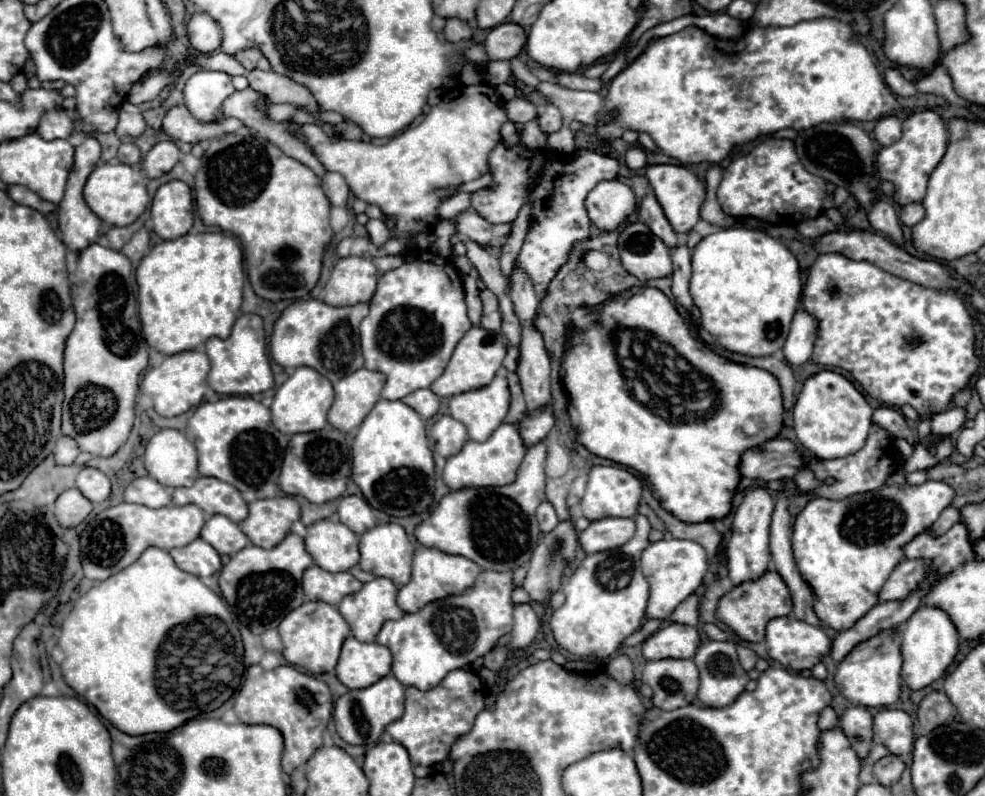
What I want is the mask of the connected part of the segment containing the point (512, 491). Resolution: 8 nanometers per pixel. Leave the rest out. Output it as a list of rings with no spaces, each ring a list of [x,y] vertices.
[[[545,442],[531,446],[517,470],[517,480],[513,484],[447,492],[429,518],[415,526],[415,538],[423,546],[465,556],[483,570],[507,572],[525,566],[541,536],[535,510],[545,500],[545,452]]]

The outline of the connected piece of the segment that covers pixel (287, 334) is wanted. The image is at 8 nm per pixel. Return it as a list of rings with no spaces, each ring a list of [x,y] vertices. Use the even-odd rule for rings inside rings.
[[[309,298],[287,306],[277,318],[271,334],[271,356],[285,368],[311,366],[331,382],[363,368],[363,354],[359,344],[359,322],[367,316],[369,304],[329,306],[321,300]]]

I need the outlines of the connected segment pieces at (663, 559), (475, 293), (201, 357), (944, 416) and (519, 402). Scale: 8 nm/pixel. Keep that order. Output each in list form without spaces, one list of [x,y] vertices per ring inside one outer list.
[[[663,538],[659,542],[653,542],[645,548],[645,552],[641,554],[641,568],[643,574],[649,582],[649,602],[645,608],[645,616],[647,618],[655,618],[655,620],[667,620],[671,616],[671,612],[691,594],[695,592],[701,582],[703,576],[707,572],[707,554],[705,548],[693,540],[679,540],[679,538]]]
[[[463,276],[463,288],[465,288],[465,302],[467,302],[467,310],[469,310],[469,320],[479,326],[479,318],[483,312],[481,306],[481,298],[479,298],[479,288],[473,276]]]
[[[187,350],[187,352],[167,356],[161,366],[149,368],[145,372],[143,382],[141,382],[141,392],[153,398],[153,406],[155,406],[157,414],[161,414],[165,418],[179,416],[179,414],[187,412],[189,408],[195,408],[201,404],[203,394],[207,390],[209,368],[211,368],[209,358],[201,350]]]
[[[951,406],[945,412],[939,412],[931,418],[931,434],[937,438],[951,436],[965,424],[965,410],[959,406]]]
[[[509,372],[507,374],[507,380],[509,380],[509,390],[511,390],[511,408],[507,412],[507,418],[505,422],[511,422],[511,424],[517,424],[525,418],[525,400],[523,400],[523,392],[521,392],[521,386],[519,386],[519,378],[517,374]]]

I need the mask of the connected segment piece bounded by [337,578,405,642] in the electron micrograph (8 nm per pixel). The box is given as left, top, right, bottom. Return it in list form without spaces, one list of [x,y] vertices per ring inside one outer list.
[[[375,578],[355,594],[343,598],[337,606],[351,632],[361,642],[373,642],[387,620],[403,618],[403,610],[395,602],[397,586],[389,578]]]

